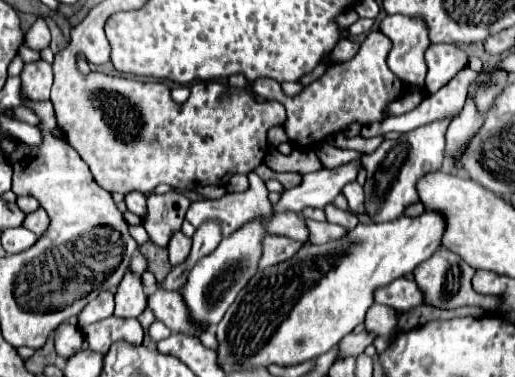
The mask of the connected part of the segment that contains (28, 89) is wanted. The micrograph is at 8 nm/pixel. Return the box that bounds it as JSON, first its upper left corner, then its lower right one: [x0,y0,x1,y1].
[21,60,53,102]

